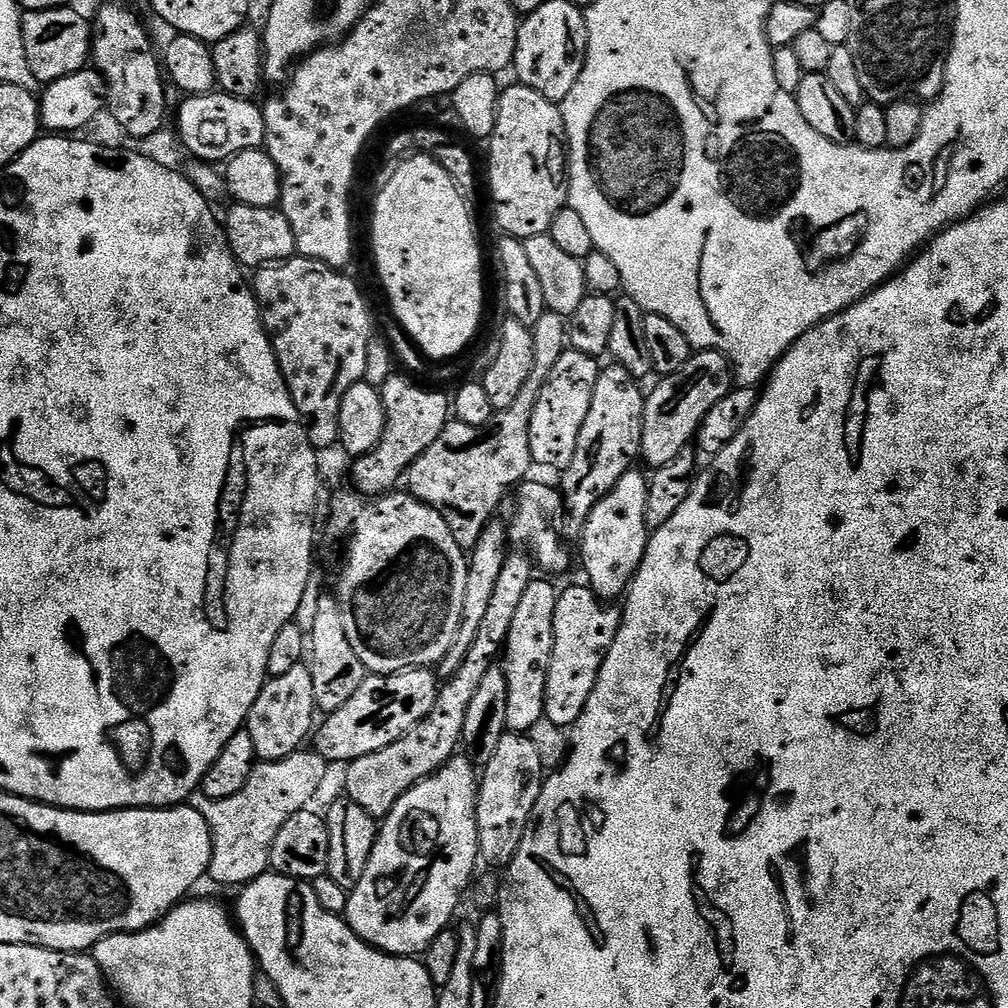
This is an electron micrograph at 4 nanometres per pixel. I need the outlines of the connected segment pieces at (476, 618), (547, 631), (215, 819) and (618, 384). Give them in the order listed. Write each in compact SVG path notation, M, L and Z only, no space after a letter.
M493 518L482 530L476 547L471 549L468 562L468 577L466 578L466 602L462 602L462 622L458 634L454 638L454 646L442 658L438 665L438 676L441 681L448 680L454 674L458 674L458 666L466 659L474 638L478 638L478 630L490 606L490 597L494 594L494 585L498 583L498 574L502 574L502 566L510 551L508 538L508 524L500 521L500 518Z
M537 578L530 582L529 588L522 594L522 603L514 614L514 623L510 626L508 643L502 653L502 667L506 670L506 683L510 686L510 702L506 702L506 722L510 732L531 733L535 724L544 719L544 699L546 698L546 678L550 670L550 658L554 650L554 606L558 606L558 588L548 580Z
M301 750L290 754L281 760L266 760L257 763L256 769L250 774L246 786L234 794L234 798L222 798L211 800L203 794L196 794L191 797L190 807L198 810L202 818L206 818L206 826L210 826L212 835L212 857L210 866L206 873L207 879L213 880L216 884L236 884L243 886L251 880L257 880L265 875L270 868L270 850L274 846L274 838L278 838L278 830L294 814L304 811L304 807L317 793L322 778L325 777L328 761L320 757L315 750Z
M612 362L601 367L600 377L594 386L594 398L590 398L590 410L582 431L578 434L578 447L574 449L574 459L570 466L562 470L564 476L558 483L562 497L562 524L565 529L583 533L590 518L590 510L618 486L622 474L633 471L635 460L641 459L642 422L644 421L645 389L641 381L635 380L622 365Z

